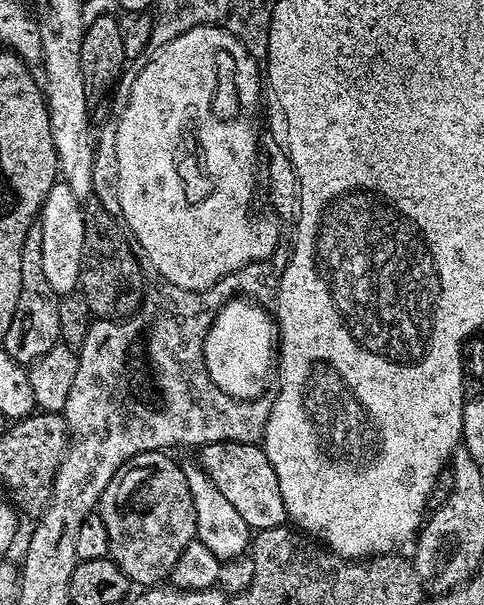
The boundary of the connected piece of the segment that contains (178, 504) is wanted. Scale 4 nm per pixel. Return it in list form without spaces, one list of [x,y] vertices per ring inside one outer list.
[[[164,451],[135,454],[126,464],[121,464],[111,482],[107,482],[107,490],[103,490],[99,511],[103,526],[107,526],[109,556],[134,585],[160,585],[168,577],[175,562],[179,562],[179,554],[187,550],[187,542],[194,540],[197,535],[195,502],[191,486],[187,486],[185,469]]]

